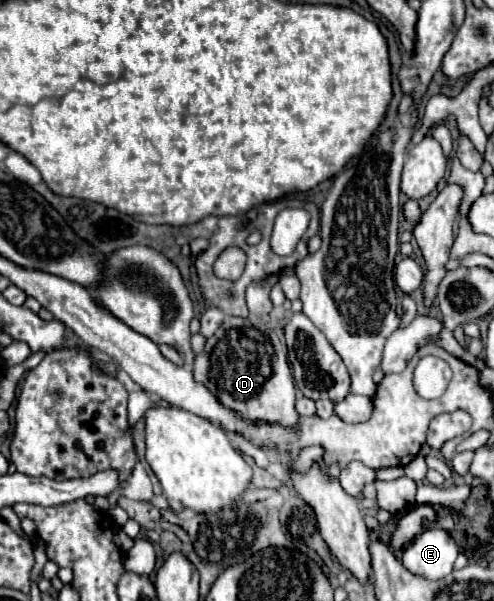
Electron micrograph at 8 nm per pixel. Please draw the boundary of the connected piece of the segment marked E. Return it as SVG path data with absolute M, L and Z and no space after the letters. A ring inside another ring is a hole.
M431 527L403 549L403 565L413 575L435 581L451 573L457 553L459 549L453 537L439 527Z

